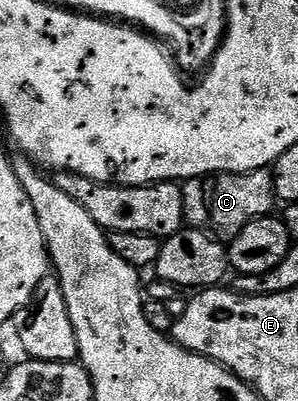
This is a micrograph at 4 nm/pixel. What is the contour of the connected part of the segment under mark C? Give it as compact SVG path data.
M269 170L245 171L243 175L219 173L203 179L191 179L181 184L186 199L185 222L215 236L233 237L244 230L253 219L269 216L276 204L274 177Z

